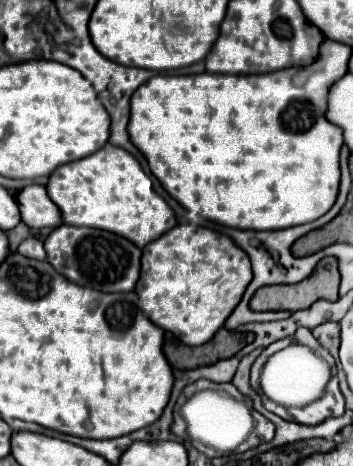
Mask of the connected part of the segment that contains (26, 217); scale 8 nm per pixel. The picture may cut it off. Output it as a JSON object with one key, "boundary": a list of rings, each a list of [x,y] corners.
{"boundary":[[[39,184],[25,186],[17,194],[17,202],[19,202],[19,210],[21,210],[21,220],[29,228],[35,228],[35,230],[57,228],[63,224],[61,212],[57,210],[57,204],[53,200],[49,200],[45,186],[39,186]]]}

